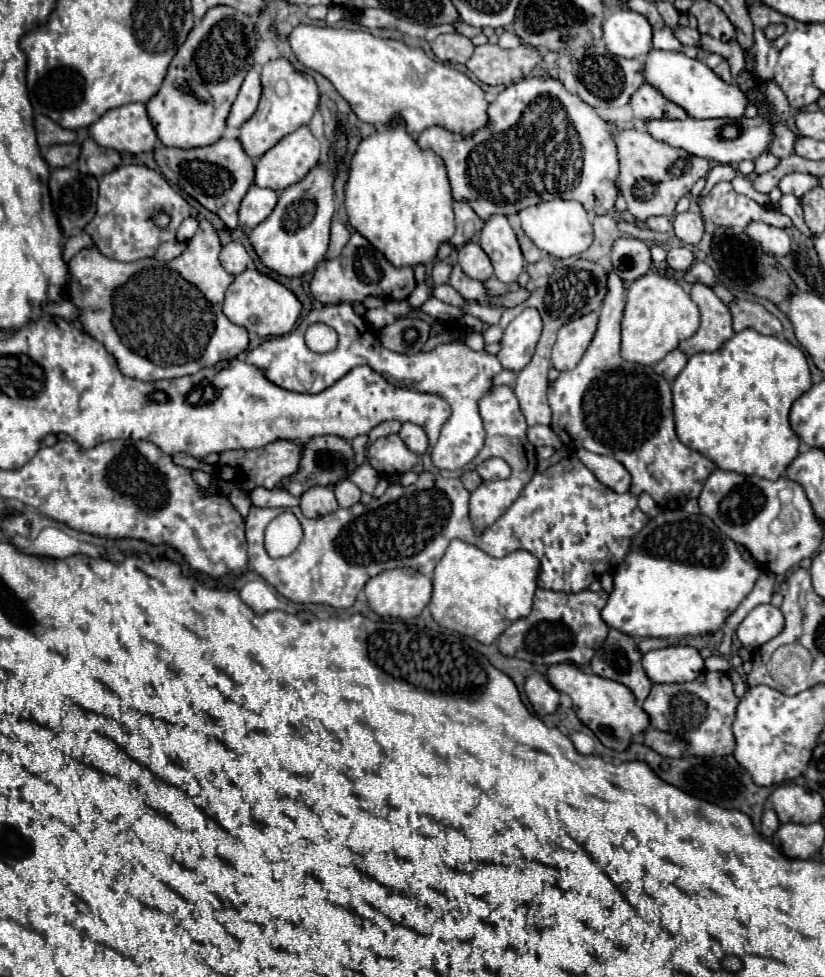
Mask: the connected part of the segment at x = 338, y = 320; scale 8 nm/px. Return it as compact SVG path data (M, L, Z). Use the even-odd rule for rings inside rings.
M349 303L323 305L321 309L313 309L291 333L269 339L259 347L245 353L245 361L259 367L269 381L275 385L295 391L295 393L321 393L347 375L357 365L369 365L389 381L397 385L405 385L419 393L431 393L445 399L451 405L451 417L441 429L441 437L431 451L433 465L439 469L463 469L471 463L483 447L485 431L483 421L477 413L477 401L489 393L491 379L501 371L501 363L495 355L487 355L483 351L473 351L463 343L447 343L437 345L433 351L421 351L417 355L401 355L385 349L377 337L377 333L359 317ZM313 323L327 323L337 331L339 345L329 353L313 353L305 345L305 329Z

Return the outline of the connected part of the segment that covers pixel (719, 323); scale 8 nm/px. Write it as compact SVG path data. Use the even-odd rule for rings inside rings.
M701 283L693 285L691 299L697 303L701 311L701 325L691 339L679 343L679 349L689 357L703 351L717 351L727 339L735 335L731 327L729 307L713 293L711 287Z

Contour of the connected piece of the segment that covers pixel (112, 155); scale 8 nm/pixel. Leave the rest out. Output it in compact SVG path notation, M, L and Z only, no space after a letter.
M91 137L85 139L79 157L79 167L83 167L85 173L101 179L105 173L113 171L119 165L121 165L121 155L115 149L105 149L97 145Z

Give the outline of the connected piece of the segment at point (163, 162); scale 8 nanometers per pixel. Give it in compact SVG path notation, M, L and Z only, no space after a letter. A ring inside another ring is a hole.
M219 139L209 147L197 149L175 149L161 147L155 151L155 159L167 181L179 185L187 195L197 199L205 209L219 215L227 229L237 227L239 203L253 183L253 161L243 151L237 139Z

